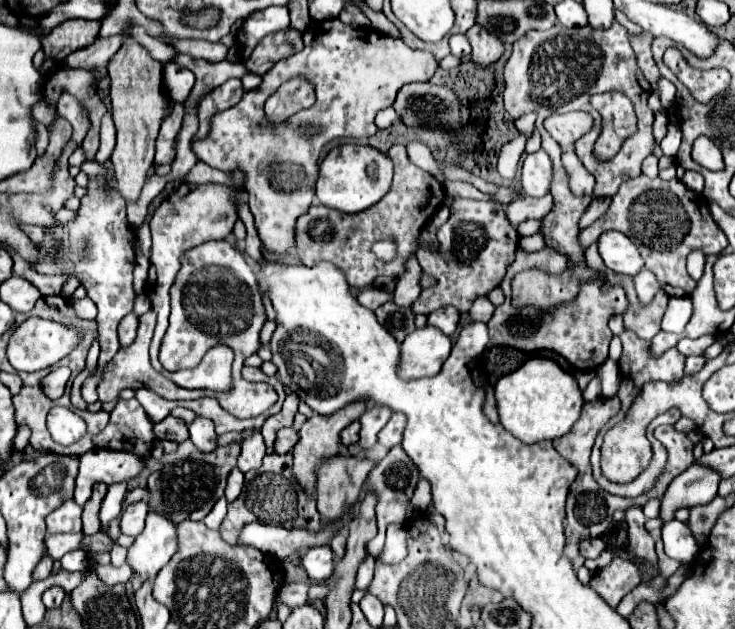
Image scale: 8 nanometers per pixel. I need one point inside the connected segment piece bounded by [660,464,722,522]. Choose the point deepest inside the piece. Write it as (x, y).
(698, 485)

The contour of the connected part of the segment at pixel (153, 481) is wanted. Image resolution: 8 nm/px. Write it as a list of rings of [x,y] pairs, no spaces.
[[[238,444],[216,448],[212,452],[196,450],[186,460],[176,460],[172,464],[166,464],[162,470],[152,472],[148,478],[148,490],[152,492],[150,508],[160,510],[160,514],[172,518],[172,522],[202,520],[212,510],[216,500],[224,496],[226,478],[236,468],[238,456]]]

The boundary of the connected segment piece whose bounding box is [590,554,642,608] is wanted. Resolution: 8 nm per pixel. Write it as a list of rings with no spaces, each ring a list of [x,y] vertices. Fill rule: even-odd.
[[[614,554],[612,562],[606,568],[594,572],[590,580],[590,588],[596,590],[610,608],[616,608],[618,602],[640,584],[640,580],[642,578],[634,562]]]

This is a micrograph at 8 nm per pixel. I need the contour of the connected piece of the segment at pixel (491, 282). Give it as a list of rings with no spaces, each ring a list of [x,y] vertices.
[[[446,198],[444,206],[450,208],[450,218],[436,232],[438,246],[424,246],[416,252],[422,270],[436,278],[436,284],[422,290],[418,302],[412,304],[414,314],[428,316],[430,312],[446,306],[452,306],[458,312],[468,312],[478,296],[486,296],[490,290],[500,286],[518,248],[520,236],[504,218],[502,204]]]

